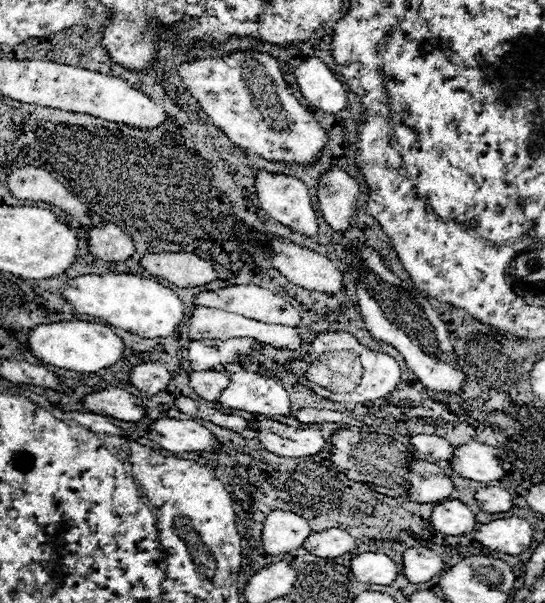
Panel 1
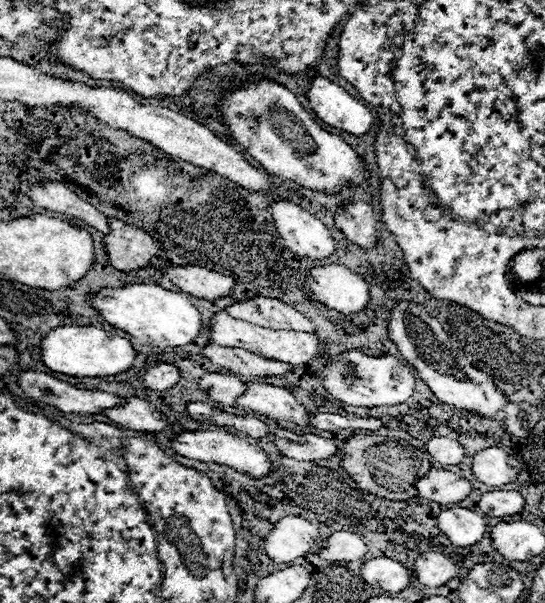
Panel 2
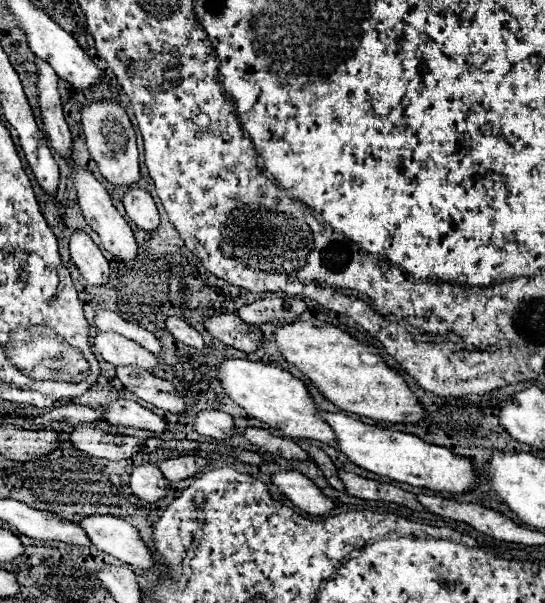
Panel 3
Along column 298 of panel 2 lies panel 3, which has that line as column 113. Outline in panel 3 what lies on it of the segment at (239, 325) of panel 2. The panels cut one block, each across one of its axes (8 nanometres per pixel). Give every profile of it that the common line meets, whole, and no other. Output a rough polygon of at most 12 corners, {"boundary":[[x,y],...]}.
{"boundary":[[98,332],[94,346],[114,366],[158,366],[152,352],[116,332]]}

